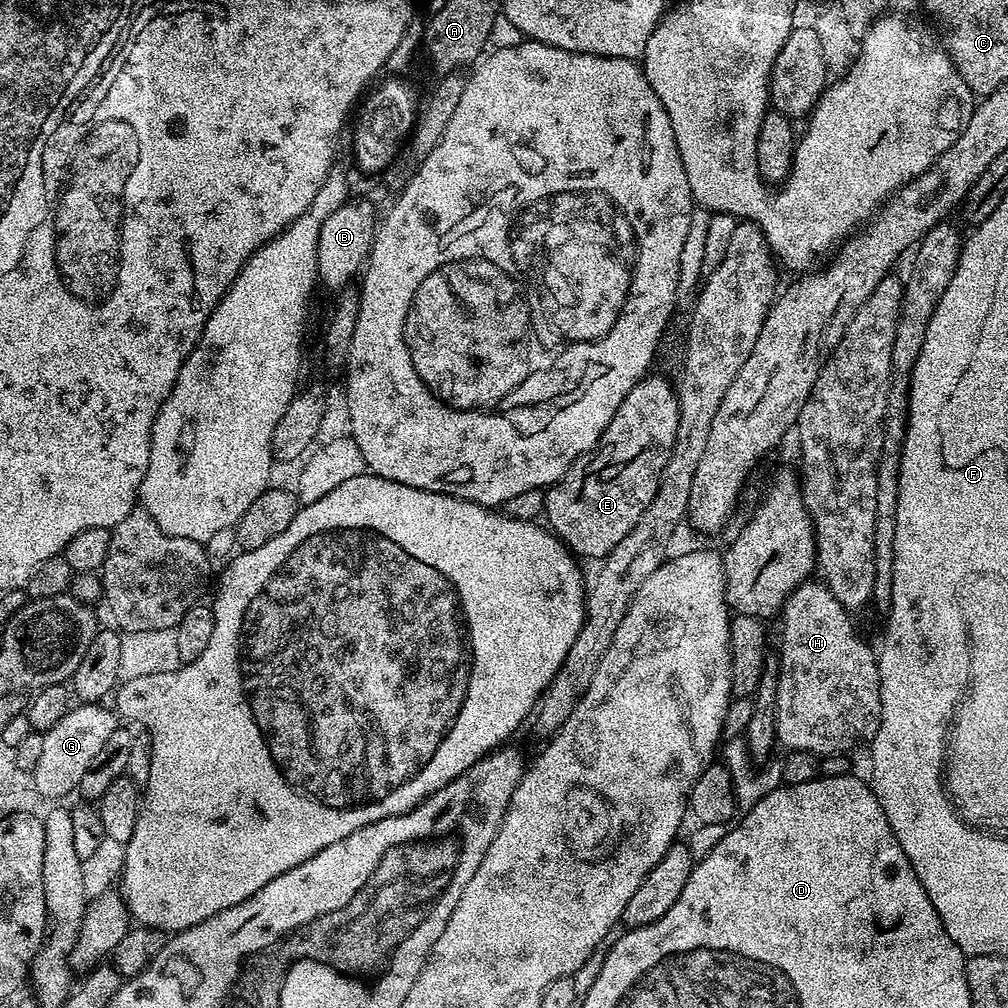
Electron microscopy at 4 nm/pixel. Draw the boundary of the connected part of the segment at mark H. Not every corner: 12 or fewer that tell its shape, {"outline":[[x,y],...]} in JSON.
{"outline":[[809,578],[784,603],[776,738],[851,753],[882,718],[877,653]]}

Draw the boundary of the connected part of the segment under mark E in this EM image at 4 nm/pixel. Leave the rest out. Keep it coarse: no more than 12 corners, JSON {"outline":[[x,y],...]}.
{"outline":[[639,380],[547,489],[547,527],[607,556],[654,502],[680,407]]}

